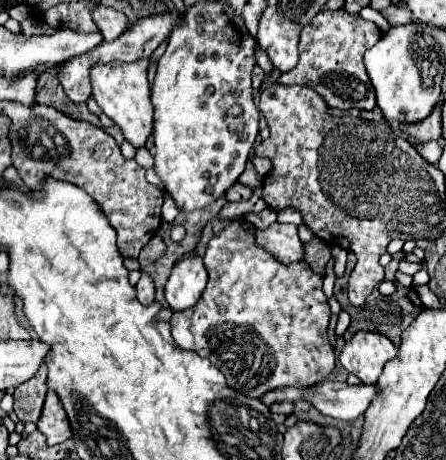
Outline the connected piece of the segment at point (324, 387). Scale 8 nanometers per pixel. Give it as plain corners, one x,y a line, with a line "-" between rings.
324,381
314,387
304,389
276,389
262,397
266,405
274,401
296,401
296,399
308,399
322,415
342,419
342,421
354,421
362,417
372,401
376,397
378,389
376,385
348,385
338,381

